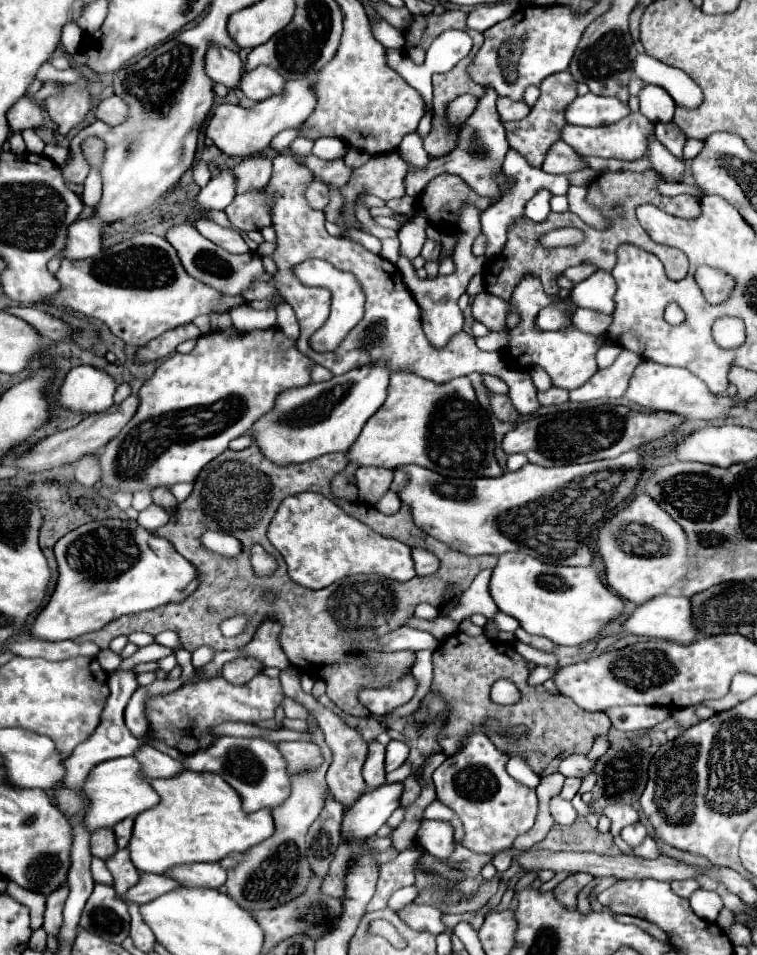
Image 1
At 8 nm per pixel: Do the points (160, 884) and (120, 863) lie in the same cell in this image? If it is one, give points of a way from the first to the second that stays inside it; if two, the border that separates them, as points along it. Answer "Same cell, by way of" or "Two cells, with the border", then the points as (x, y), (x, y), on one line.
Two cells, with the border (117, 894), (123, 894), (123, 892), (127, 891), (127, 888), (133, 887), (138, 882), (139, 872)

